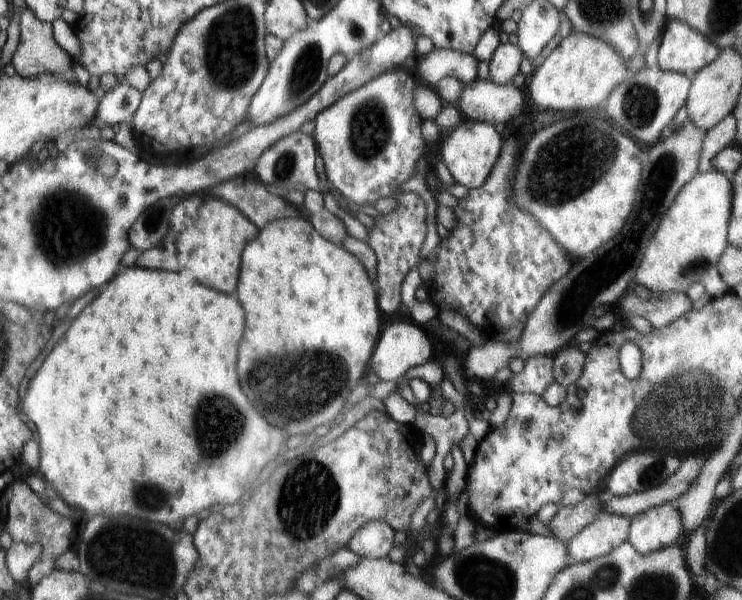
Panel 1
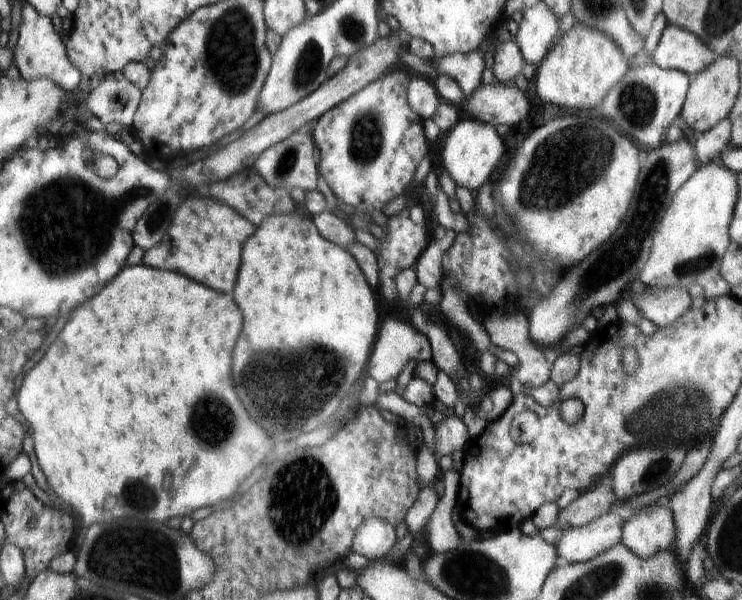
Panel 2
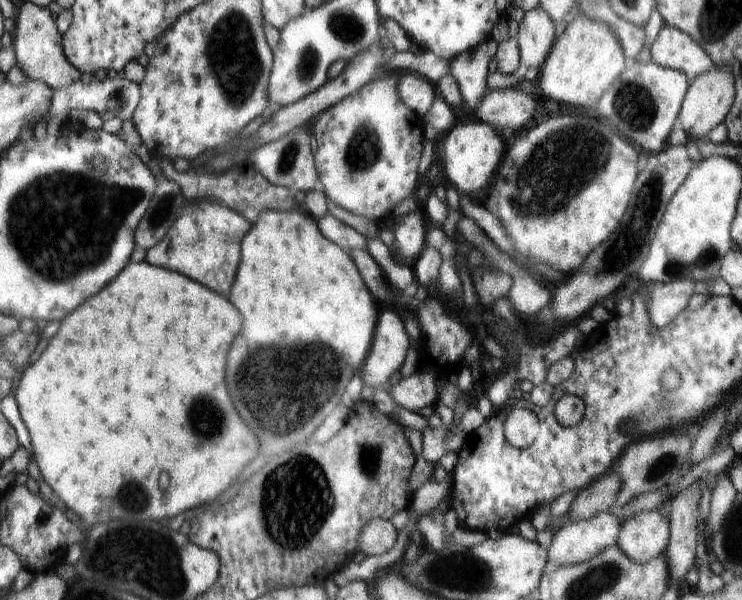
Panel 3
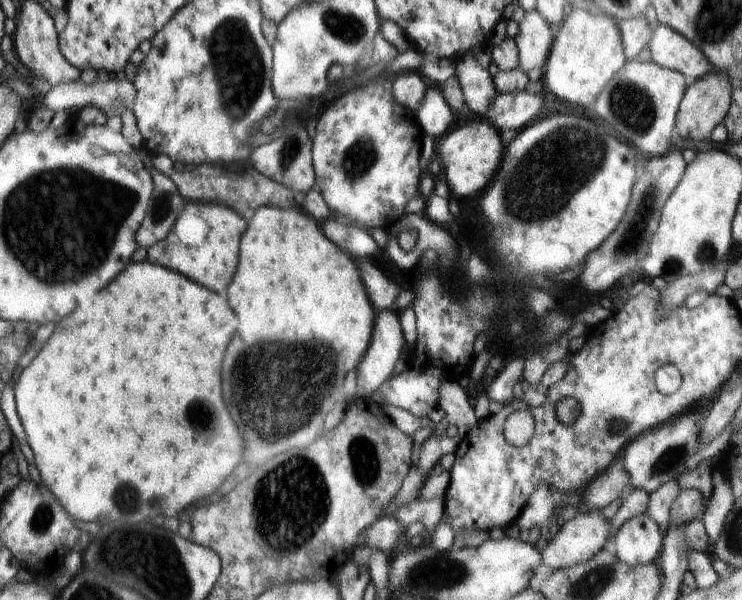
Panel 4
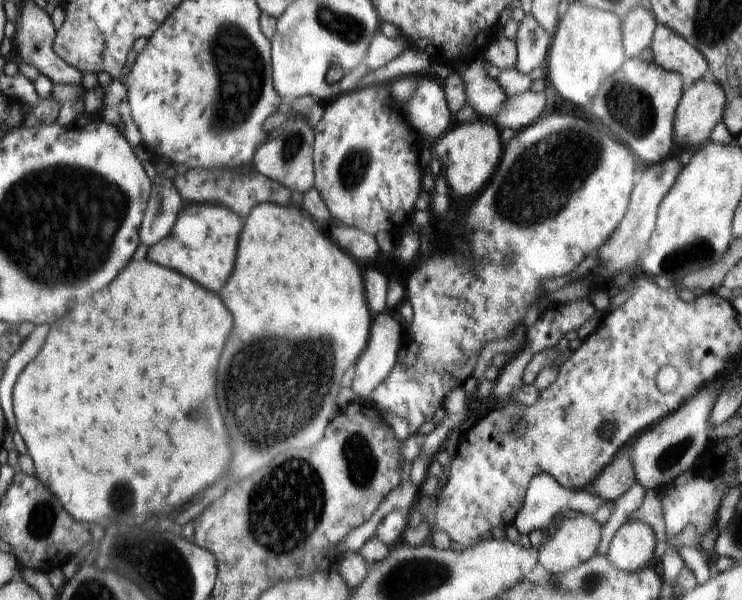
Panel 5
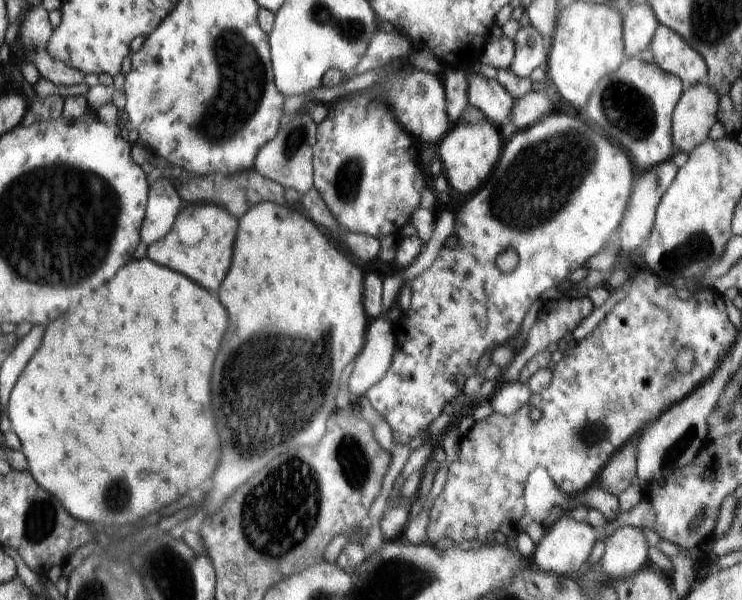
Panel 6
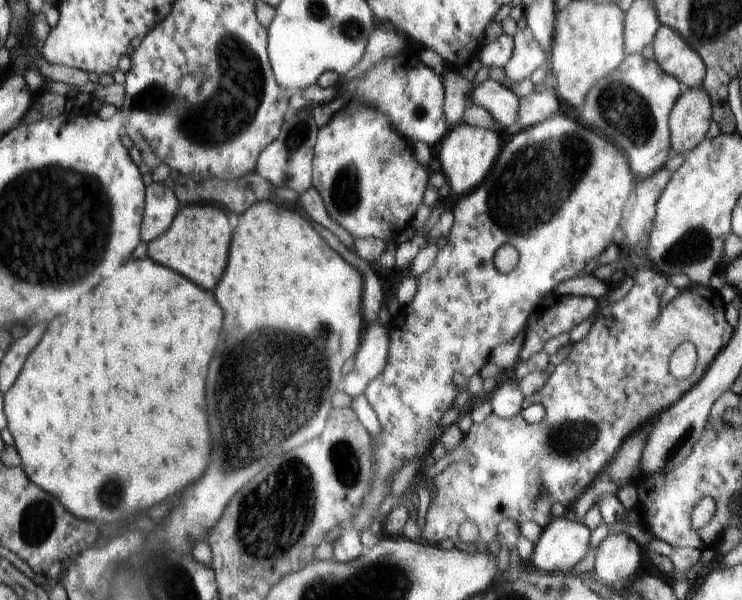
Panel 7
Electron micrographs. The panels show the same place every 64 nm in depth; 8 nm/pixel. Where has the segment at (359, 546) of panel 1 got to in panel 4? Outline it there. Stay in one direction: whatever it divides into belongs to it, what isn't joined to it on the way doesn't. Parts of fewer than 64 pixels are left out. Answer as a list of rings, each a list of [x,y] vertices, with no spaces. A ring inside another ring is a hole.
[[[384,515],[374,521],[364,532],[362,547],[372,547],[391,555],[402,534],[403,526],[394,515]]]

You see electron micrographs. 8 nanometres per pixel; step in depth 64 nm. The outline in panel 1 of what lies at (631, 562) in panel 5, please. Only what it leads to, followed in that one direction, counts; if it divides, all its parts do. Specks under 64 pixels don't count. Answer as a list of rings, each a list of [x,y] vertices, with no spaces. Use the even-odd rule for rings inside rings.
[[[665,504],[631,518],[627,541],[640,554],[646,554],[677,544],[684,532],[680,512],[674,504]]]

